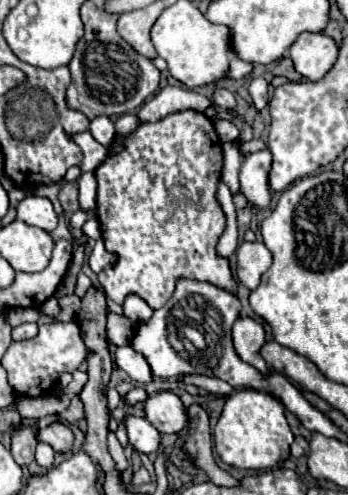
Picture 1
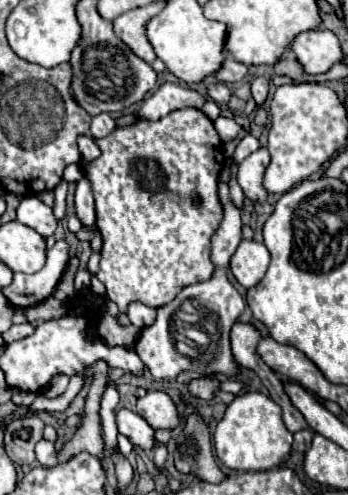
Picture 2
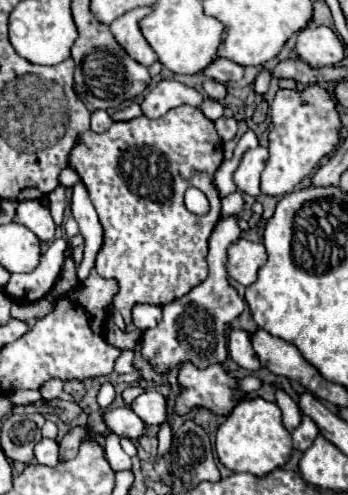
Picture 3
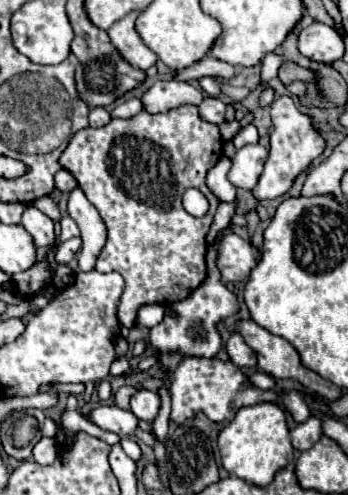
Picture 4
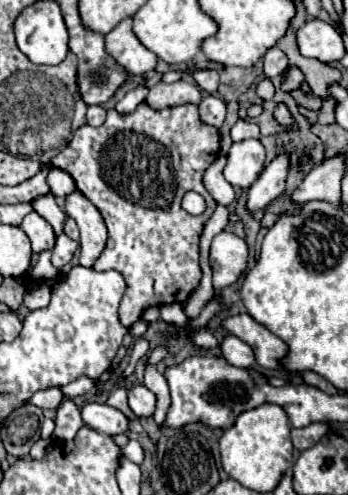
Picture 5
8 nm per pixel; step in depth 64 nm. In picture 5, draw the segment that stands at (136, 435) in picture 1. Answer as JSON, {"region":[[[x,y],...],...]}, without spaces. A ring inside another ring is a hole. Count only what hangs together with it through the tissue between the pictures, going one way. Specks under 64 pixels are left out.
{"region":[[[86,404],[82,408],[82,420],[90,428],[96,428],[96,432],[110,434],[110,436],[124,434],[128,432],[130,426],[130,418],[108,404]]]}

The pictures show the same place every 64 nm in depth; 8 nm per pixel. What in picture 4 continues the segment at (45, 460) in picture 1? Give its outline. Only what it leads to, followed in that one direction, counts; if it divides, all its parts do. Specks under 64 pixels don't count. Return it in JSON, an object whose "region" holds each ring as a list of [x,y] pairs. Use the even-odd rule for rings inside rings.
{"region":[[[40,438],[34,446],[34,460],[38,464],[52,464],[58,458],[58,442],[54,438]]]}

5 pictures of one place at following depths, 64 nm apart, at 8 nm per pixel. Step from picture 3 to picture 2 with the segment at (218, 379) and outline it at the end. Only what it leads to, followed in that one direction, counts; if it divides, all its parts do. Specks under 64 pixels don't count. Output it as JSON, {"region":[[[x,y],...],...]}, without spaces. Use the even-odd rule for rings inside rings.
{"region":[[[200,378],[200,380],[192,380],[190,384],[190,394],[198,396],[198,398],[212,398],[212,394],[218,390],[218,380],[216,378]]]}

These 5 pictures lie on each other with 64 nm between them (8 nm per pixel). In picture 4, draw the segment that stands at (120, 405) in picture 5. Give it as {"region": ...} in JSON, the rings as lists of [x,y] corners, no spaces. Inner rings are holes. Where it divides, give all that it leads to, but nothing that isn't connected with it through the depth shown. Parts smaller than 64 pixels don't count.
{"region":[[[122,386],[116,394],[114,394],[114,398],[116,398],[116,404],[120,406],[120,408],[128,408],[130,406],[130,398],[136,394],[136,388],[134,386]]]}

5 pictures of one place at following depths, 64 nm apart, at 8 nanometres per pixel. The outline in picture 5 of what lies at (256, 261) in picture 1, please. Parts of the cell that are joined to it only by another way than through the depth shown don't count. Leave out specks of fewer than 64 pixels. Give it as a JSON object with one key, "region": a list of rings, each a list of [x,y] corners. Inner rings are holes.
{"region":[[[220,232],[212,240],[210,266],[214,272],[214,288],[222,290],[234,284],[248,266],[248,244],[232,232]]]}

